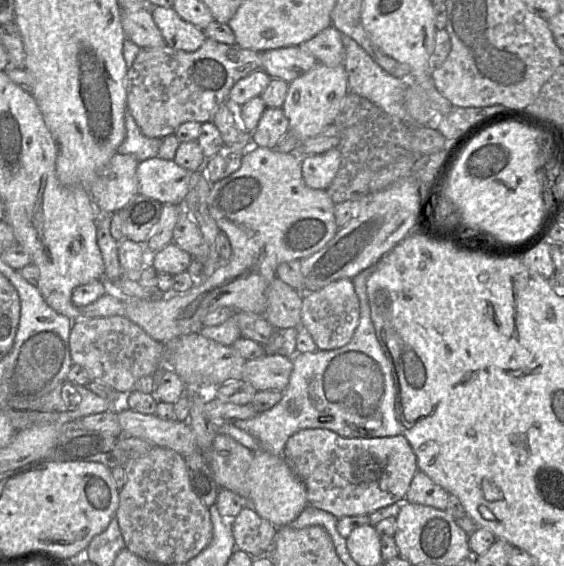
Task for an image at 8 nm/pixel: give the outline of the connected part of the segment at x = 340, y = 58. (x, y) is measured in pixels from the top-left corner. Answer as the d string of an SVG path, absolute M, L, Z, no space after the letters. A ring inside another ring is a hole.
M333 26L324 29L301 47L314 56L318 63L329 67L341 66L345 61L342 34Z

